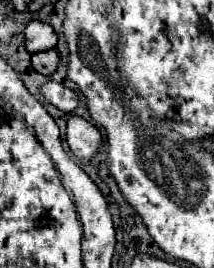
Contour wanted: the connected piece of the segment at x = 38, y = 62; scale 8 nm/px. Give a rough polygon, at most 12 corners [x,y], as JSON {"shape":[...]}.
{"shape":[[57,50],[37,52],[31,56],[33,68],[51,76],[59,66]]}

